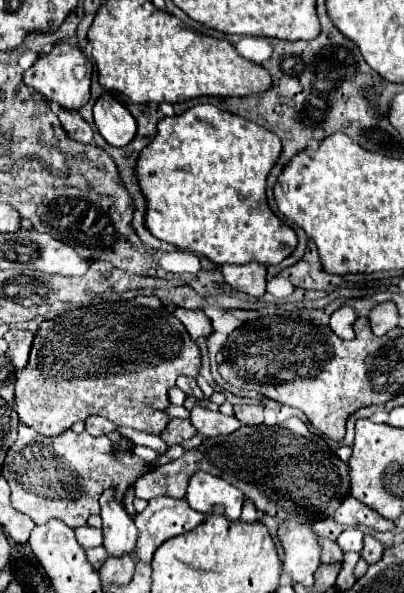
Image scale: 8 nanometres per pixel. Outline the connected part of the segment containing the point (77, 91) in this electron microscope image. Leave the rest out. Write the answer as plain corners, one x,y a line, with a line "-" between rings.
62,41
56,43
50,53
42,53
38,57
38,61
24,73
24,81
26,85
42,93
48,101
60,103
60,107
76,111
90,101
90,71
92,63
86,59
86,55
78,47
72,47
68,41

